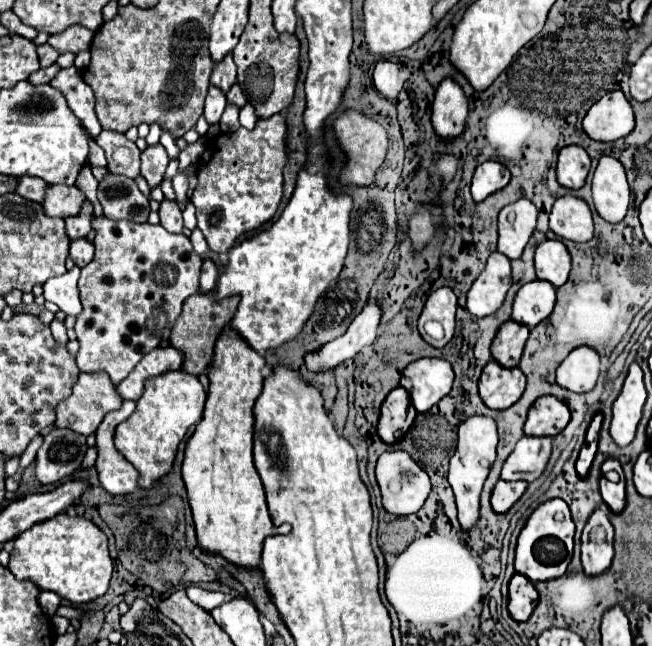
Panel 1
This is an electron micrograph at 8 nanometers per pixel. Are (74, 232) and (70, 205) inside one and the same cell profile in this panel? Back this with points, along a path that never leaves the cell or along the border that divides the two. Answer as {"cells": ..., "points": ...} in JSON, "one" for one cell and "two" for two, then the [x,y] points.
{"cells":"two","points":[[64,219],[80,215],[81,209],[84,207],[85,201],[87,201]]}

